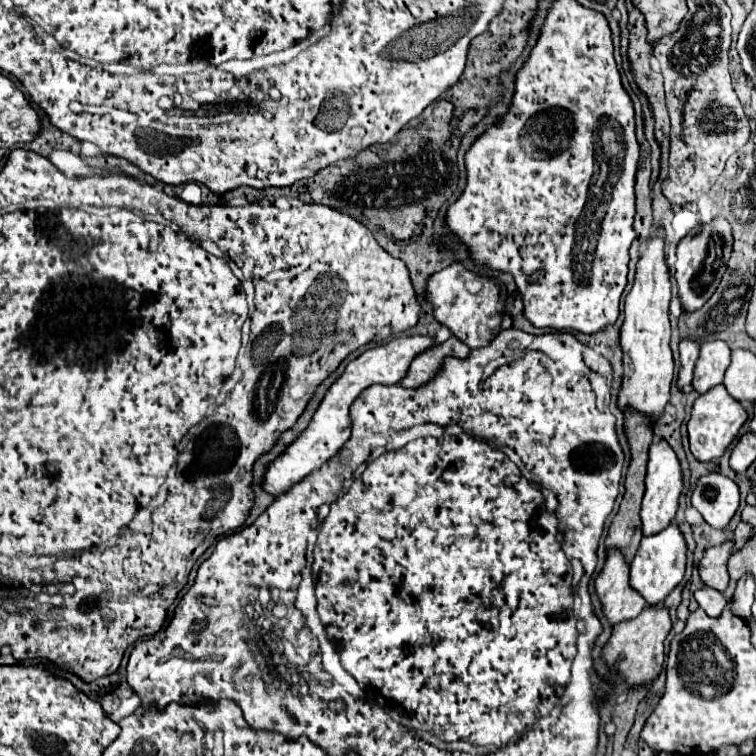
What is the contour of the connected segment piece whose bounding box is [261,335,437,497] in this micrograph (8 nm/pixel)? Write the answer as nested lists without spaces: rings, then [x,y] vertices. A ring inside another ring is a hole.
[[[413,335],[413,337],[397,337],[381,347],[369,349],[365,353],[361,353],[357,359],[353,359],[345,371],[337,377],[337,381],[325,391],[323,401],[319,403],[311,423],[307,425],[305,431],[299,433],[299,437],[275,459],[267,465],[265,475],[263,475],[263,491],[269,493],[271,497],[279,497],[283,493],[287,493],[293,485],[297,485],[299,481],[303,481],[307,475],[311,475],[313,471],[321,469],[333,455],[339,453],[339,449],[345,445],[345,441],[351,435],[351,419],[349,419],[349,407],[351,403],[357,399],[357,395],[375,385],[395,385],[399,383],[399,379],[405,377],[405,371],[409,369],[409,363],[413,361],[415,355],[419,355],[421,351],[433,347],[437,341],[433,337],[423,337],[423,335]]]

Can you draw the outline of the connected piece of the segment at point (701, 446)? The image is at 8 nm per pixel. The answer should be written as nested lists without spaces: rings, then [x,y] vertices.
[[[717,385],[713,389],[709,389],[707,393],[699,395],[693,403],[691,409],[691,419],[687,423],[689,427],[689,449],[691,453],[699,459],[699,461],[711,461],[715,457],[721,457],[725,453],[725,449],[729,447],[729,443],[735,439],[735,435],[739,433],[739,429],[745,425],[745,421],[749,419],[747,411],[743,409],[743,405],[733,399],[725,385]]]

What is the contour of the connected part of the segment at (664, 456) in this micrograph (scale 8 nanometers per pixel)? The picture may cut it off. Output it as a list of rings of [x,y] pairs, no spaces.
[[[659,439],[657,443],[651,443],[649,447],[649,467],[647,467],[645,487],[647,489],[643,497],[643,509],[641,509],[643,535],[655,535],[673,521],[677,505],[679,505],[679,495],[683,491],[683,471],[681,471],[679,459],[665,439]]]

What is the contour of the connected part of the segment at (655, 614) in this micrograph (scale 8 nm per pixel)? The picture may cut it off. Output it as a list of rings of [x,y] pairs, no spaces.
[[[647,605],[635,619],[617,623],[617,627],[613,627],[613,635],[603,649],[603,657],[607,661],[615,659],[619,673],[625,675],[629,685],[641,683],[649,685],[663,667],[663,641],[669,635],[669,631],[671,631],[669,609],[665,605]]]

